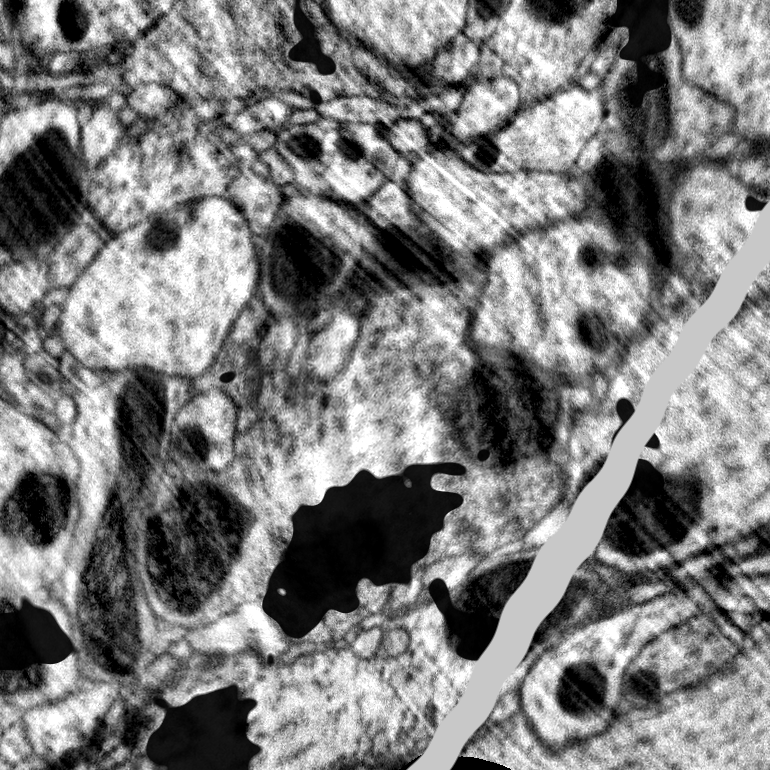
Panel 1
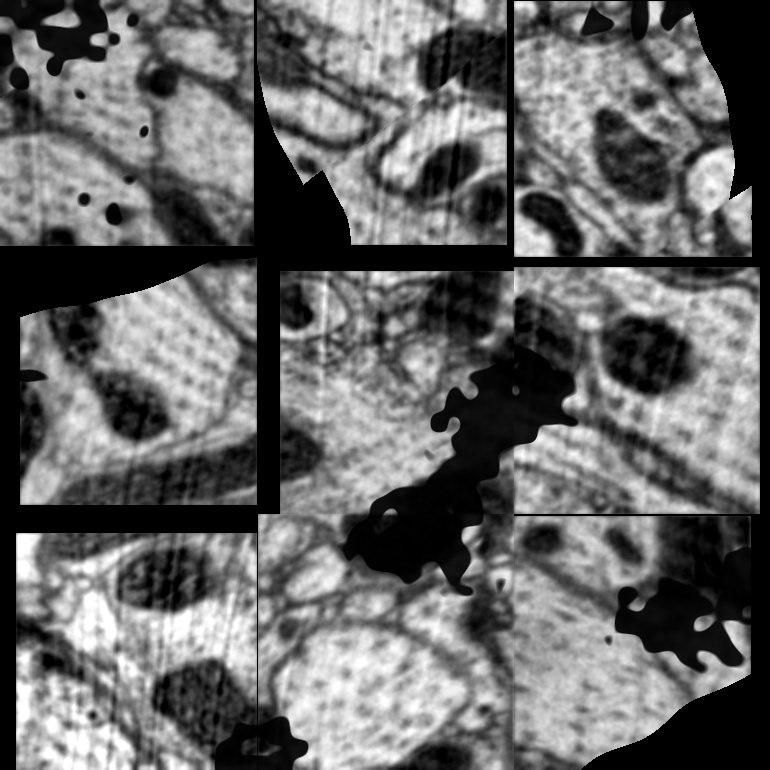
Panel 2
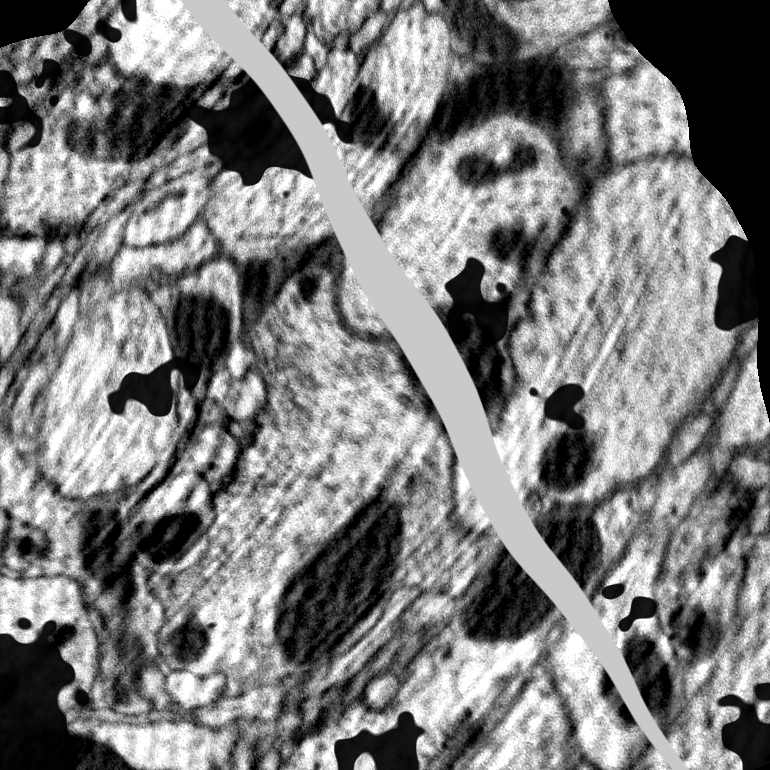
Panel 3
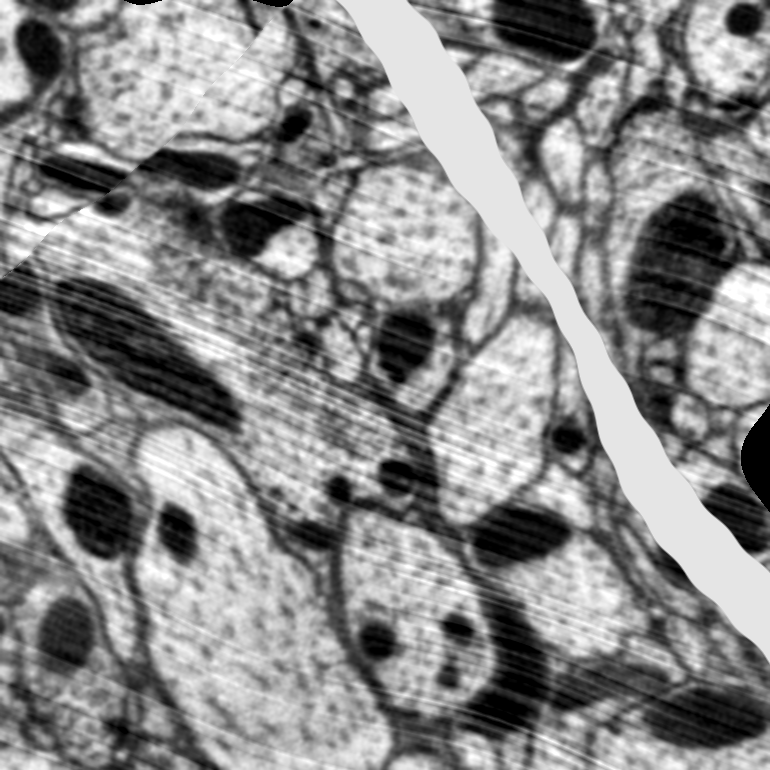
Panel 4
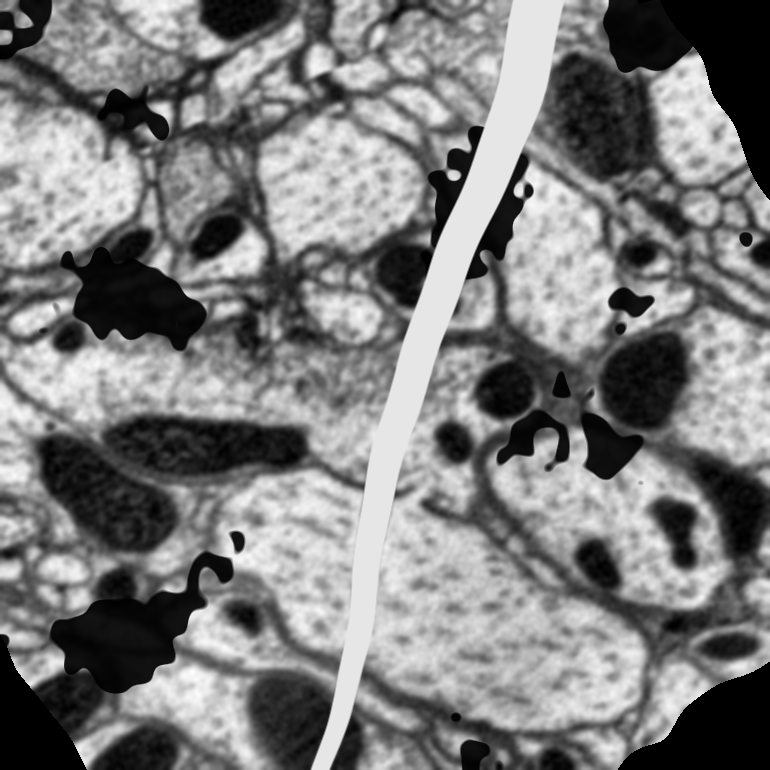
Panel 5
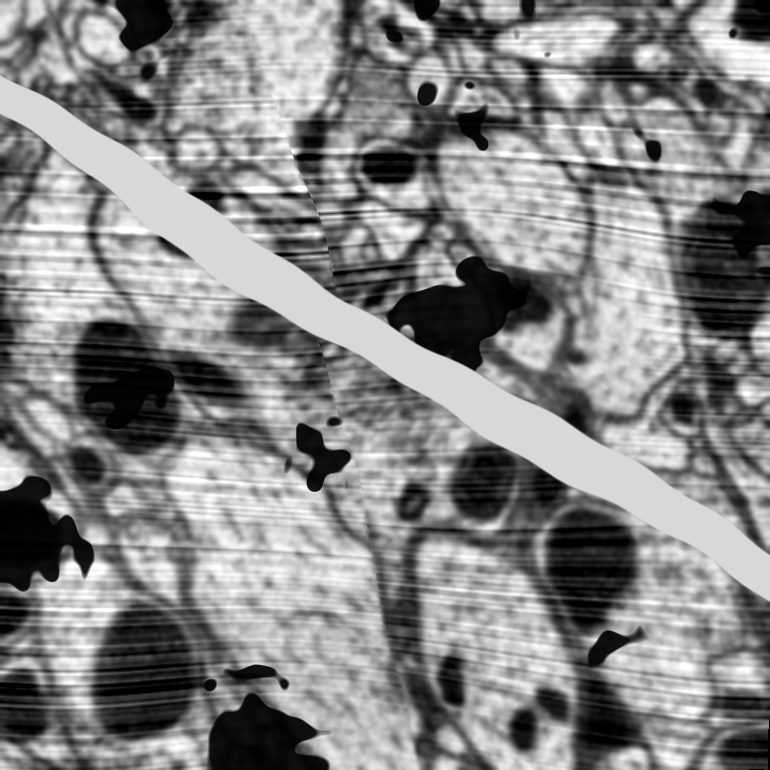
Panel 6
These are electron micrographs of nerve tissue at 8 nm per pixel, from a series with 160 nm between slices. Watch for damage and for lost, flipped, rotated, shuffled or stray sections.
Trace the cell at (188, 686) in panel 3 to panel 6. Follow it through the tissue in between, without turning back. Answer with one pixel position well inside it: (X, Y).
(196, 149)

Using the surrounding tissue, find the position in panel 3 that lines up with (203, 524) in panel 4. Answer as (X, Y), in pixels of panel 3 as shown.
(540, 454)

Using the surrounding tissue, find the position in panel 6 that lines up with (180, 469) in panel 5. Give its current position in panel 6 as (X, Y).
(205, 402)

